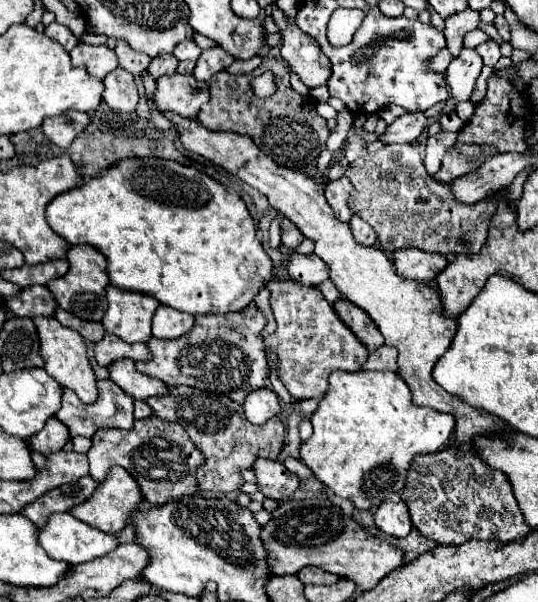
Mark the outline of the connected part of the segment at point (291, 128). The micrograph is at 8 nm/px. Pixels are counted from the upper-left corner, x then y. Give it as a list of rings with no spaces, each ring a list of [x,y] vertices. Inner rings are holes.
[[[276,59],[264,60],[262,65],[246,75],[230,75],[226,71],[218,71],[218,75],[210,79],[210,101],[202,105],[202,111],[198,111],[196,121],[210,131],[232,131],[248,135],[258,145],[258,149],[270,159],[274,159],[278,165],[314,177],[316,167],[312,167],[312,163],[318,159],[320,151],[326,149],[330,129],[326,127],[326,119],[316,113],[316,101],[312,97],[298,95],[290,87],[288,79],[290,69],[284,65],[284,61]],[[264,71],[274,73],[278,91],[272,97],[258,99],[252,91],[252,79]]]

